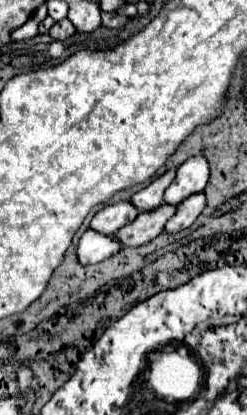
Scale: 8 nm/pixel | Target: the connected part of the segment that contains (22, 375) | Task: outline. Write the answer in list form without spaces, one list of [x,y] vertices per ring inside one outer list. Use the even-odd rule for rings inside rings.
[[[19,366],[19,368],[17,368],[17,382],[19,382],[21,392],[27,392],[27,390],[29,390],[31,380],[33,380],[33,372],[31,372],[27,366]]]

